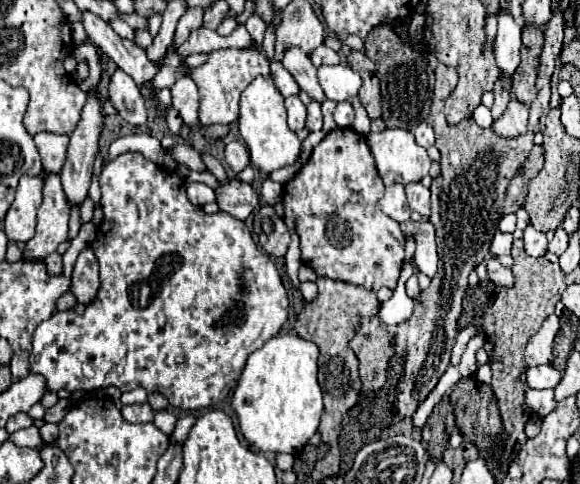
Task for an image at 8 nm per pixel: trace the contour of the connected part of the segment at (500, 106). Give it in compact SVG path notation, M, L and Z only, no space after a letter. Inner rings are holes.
M501 75L493 85L493 95L495 95L495 105L493 105L491 113L493 113L493 119L497 119L497 117L501 117L501 113L505 111L509 99L511 99L511 79Z

